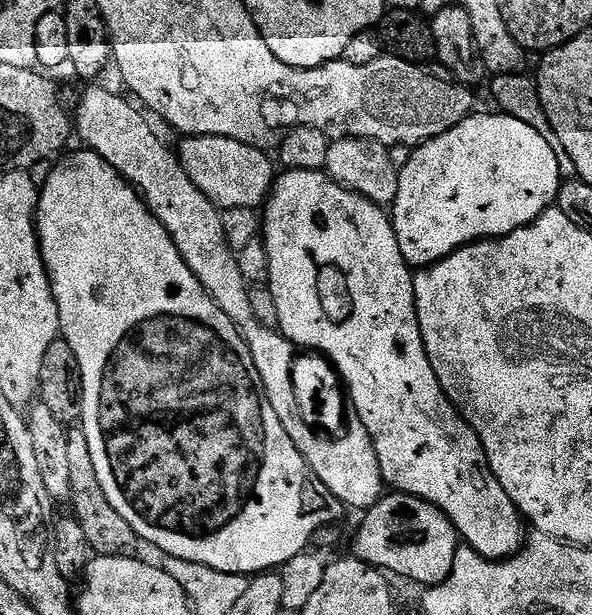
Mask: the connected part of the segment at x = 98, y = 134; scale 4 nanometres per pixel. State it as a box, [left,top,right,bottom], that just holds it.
[73,89,385,510]

